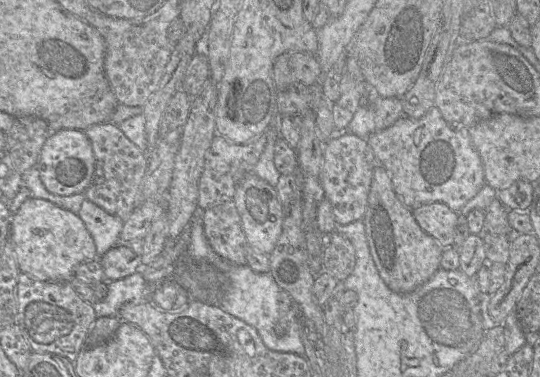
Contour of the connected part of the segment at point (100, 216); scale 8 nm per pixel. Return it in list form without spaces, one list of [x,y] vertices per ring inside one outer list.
[[[88,199],[82,202],[78,215],[94,240],[96,259],[102,257],[120,240],[124,221],[119,217],[109,214]]]

